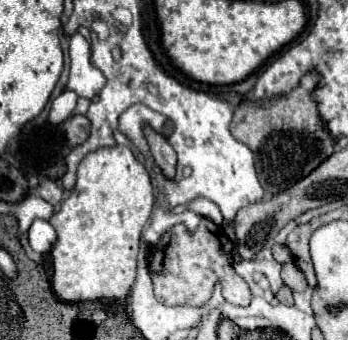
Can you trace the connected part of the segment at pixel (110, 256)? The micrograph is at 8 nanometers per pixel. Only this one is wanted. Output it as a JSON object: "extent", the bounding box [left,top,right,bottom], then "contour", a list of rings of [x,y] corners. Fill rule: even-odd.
{"extent":[49,145,153,301],"contour":[[[127,145],[99,147],[85,155],[77,169],[77,185],[61,211],[55,213],[49,223],[57,231],[57,243],[51,249],[53,255],[53,291],[63,301],[127,301],[127,291],[135,283],[137,253],[143,225],[153,211],[153,185],[145,165],[133,155]]]}

